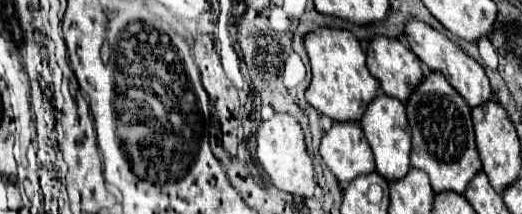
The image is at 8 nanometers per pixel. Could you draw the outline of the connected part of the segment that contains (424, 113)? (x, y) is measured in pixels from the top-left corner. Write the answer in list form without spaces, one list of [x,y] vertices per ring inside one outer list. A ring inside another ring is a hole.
[[[427,73],[423,83],[413,91],[405,109],[413,133],[411,165],[429,175],[435,193],[455,191],[463,195],[467,183],[481,171],[481,159],[475,147],[471,123],[471,107],[467,107],[463,97],[451,89],[441,73]]]

